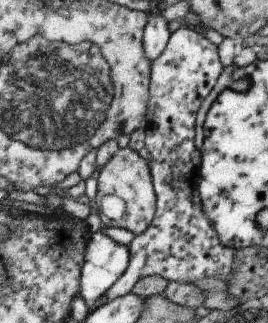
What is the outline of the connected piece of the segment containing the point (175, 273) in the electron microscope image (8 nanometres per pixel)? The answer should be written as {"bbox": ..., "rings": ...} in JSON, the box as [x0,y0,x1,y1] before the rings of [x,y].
{"bbox":[101,25,235,303],"rings":[[[183,25],[173,31],[161,55],[151,61],[149,103],[145,113],[145,147],[151,153],[149,171],[157,195],[157,209],[147,227],[127,247],[129,263],[125,273],[105,291],[101,303],[115,301],[129,295],[141,277],[161,275],[175,283],[197,283],[203,279],[227,279],[235,249],[223,247],[209,219],[203,215],[201,199],[197,193],[201,151],[193,147],[195,113],[207,93],[213,89],[219,73],[223,71],[217,45],[211,45],[201,33]]]}

